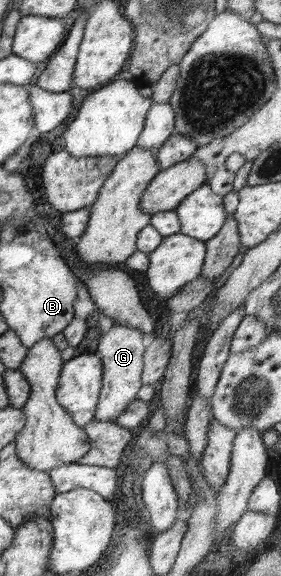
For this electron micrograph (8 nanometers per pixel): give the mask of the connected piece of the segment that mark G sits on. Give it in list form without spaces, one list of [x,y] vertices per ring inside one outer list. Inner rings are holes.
[[[112,323],[102,333],[97,343],[96,355],[100,356],[103,366],[102,386],[97,402],[94,419],[104,422],[111,422],[132,402],[137,400],[138,391],[143,387],[141,379],[144,369],[144,351],[156,337],[152,332],[143,333],[140,329],[129,327],[123,324]]]

